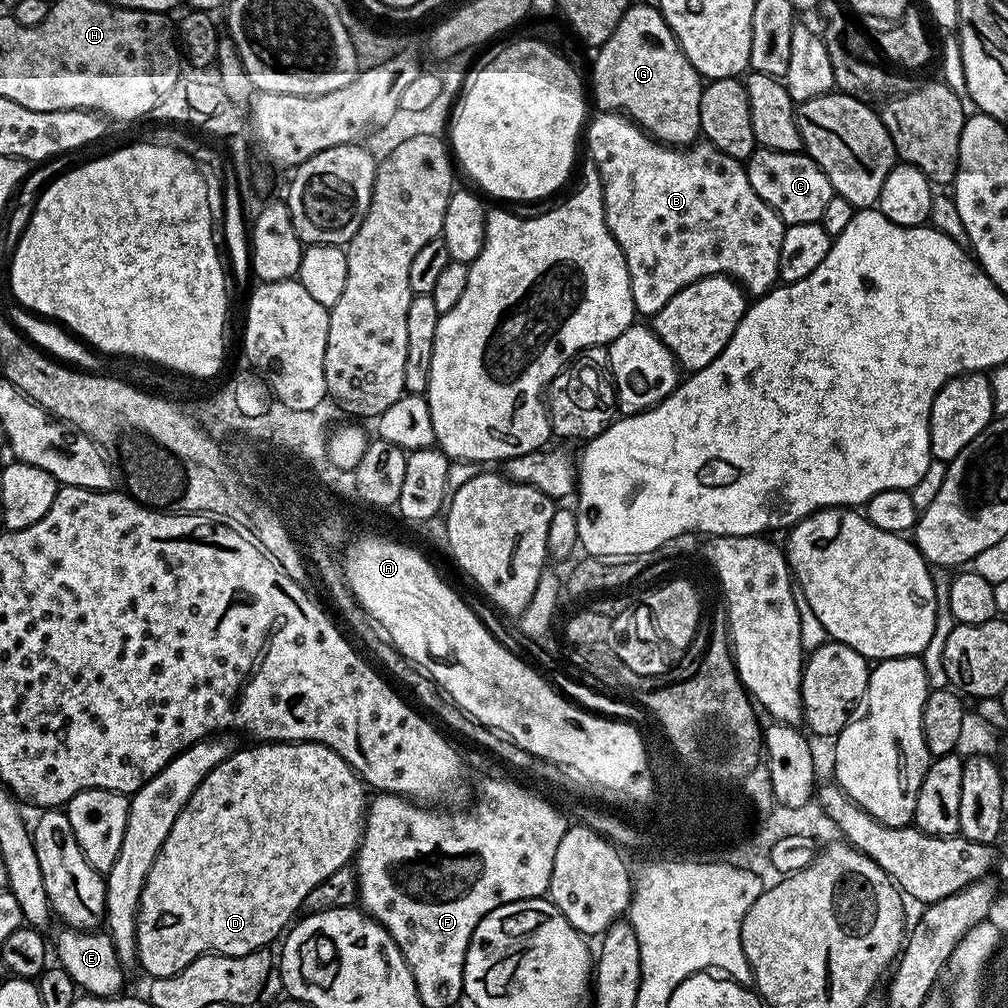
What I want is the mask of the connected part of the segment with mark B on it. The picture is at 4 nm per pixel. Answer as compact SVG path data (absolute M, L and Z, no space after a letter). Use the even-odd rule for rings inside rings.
M600 110L595 114L597 116L593 120L591 117L586 124L588 152L592 155L589 157L600 175L608 229L612 237L618 242L624 255L630 278L632 301L641 317L643 315L645 318L655 316L658 310L662 310L662 306L666 306L666 302L670 302L670 298L674 298L674 294L678 294L678 290L682 290L707 276L731 276L752 298L759 298L777 287L780 280L778 254L782 254L782 238L786 225L778 218L778 214L774 214L774 210L770 210L770 206L766 206L766 202L762 202L762 198L758 198L758 194L754 194L754 186L750 186L748 169L741 161L730 158L730 154L722 154L722 150L718 150L714 145L707 142L697 142L684 147L662 144L660 141L652 139L631 116L619 110L614 112Z

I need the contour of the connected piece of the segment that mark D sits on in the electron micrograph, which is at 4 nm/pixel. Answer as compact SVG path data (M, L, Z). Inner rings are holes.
M260 742L260 743L257 743L257 744L256 744L256 745L255 745L255 746L248 746L248 747L252 747L252 748L244 748L244 749L242 749L242 750L241 750L241 752L240 752L240 749L239 749L239 750L236 750L236 751L233 751L233 753L232 753L232 755L230 755L230 756L228 756L228 757L226 757L226 758L225 758L225 759L224 759L224 761L223 761L223 762L221 762L221 763L220 763L220 764L219 764L219 765L218 765L218 766L217 766L217 767L216 767L216 768L215 768L215 769L214 769L214 770L210 770L210 774L206 774L206 778L205 778L205 779L204 779L204 780L203 780L203 781L202 781L202 782L201 782L201 783L200 783L200 785L199 785L199 786L198 786L198 790L194 790L194 794L193 794L193 795L192 795L192 797L191 797L191 798L190 798L190 802L186 802L186 806L185 806L185 807L184 807L184 809L183 809L183 810L182 810L182 814L178 814L178 822L174 822L174 826L170 826L170 834L166 834L166 842L162 842L162 850L161 850L161 851L160 851L160 853L159 853L159 854L158 854L158 858L154 858L154 866L150 866L150 874L149 874L149 875L148 875L148 877L147 877L147 878L146 878L146 886L142 886L142 898L141 898L141 899L140 899L140 909L139 909L139 910L138 910L138 918L137 918L137 919L136 919L136 959L137 959L137 961L138 961L138 964L139 964L139 967L141 967L141 966L142 966L142 967L144 967L144 968L145 968L145 970L146 970L146 971L148 971L148 972L149 972L149 974L150 974L150 975L149 975L149 977L152 977L152 978L155 978L155 977L162 977L162 976L172 976L172 975L178 975L178 974L179 974L179 972L180 972L180 971L182 971L182 970L186 970L186 968L187 968L187 967L188 967L188 966L190 966L190 964L191 964L191 963L192 963L192 962L194 962L194 960L195 960L195 959L197 959L197 958L198 958L198 957L200 957L200 956L204 956L204 955L206 955L206 954L208 954L208 953L216 953L216 954L218 954L218 955L224 955L224 956L240 956L240 955L246 955L246 954L250 954L250 953L251 953L251 952L254 952L254 951L258 951L258 949L259 949L259 948L267 948L267 947L269 947L269 945L271 945L271 944L272 944L272 942L271 942L271 940L276 940L276 939L277 939L277 940L276 940L276 941L279 941L279 940L280 940L280 939L281 939L281 936L282 936L282 933L283 933L283 932L284 932L284 931L285 931L285 929L287 929L287 928L288 928L288 927L289 927L289 925L291 925L291 924L292 924L292 923L293 923L293 921L295 921L295 920L296 920L296 919L297 919L297 916L298 916L298 913L299 913L299 912L300 912L300 911L301 911L301 909L303 909L303 907L304 907L304 899L305 899L305 898L306 898L306 896L307 896L307 895L308 895L308 894L310 894L310 892L311 892L311 891L312 891L312 890L314 890L314 888L315 888L315 887L316 887L316 886L318 886L318 884L319 884L319 883L321 883L321 882L323 882L323 880L324 880L324 879L326 879L326 878L329 878L329 877L330 877L330 876L331 876L331 875L332 875L332 874L334 874L334 872L335 872L335 871L336 871L336 870L338 870L338 869L339 869L339 868L340 868L340 867L346 867L346 866L348 866L348 865L349 865L349 864L350 864L350 861L351 861L351 860L352 860L352 859L353 859L353 857L355 857L355 854L356 854L356 849L357 849L357 848L359 848L359 847L360 847L360 840L361 840L361 839L362 839L362 837L364 837L364 817L365 817L365 815L366 815L366 813L367 813L367 811L368 811L368 805L369 805L369 803L370 803L370 792L369 792L369 789L368 789L368 788L367 788L367 787L366 787L366 785L365 785L365 783L364 783L364 781L363 781L363 780L361 780L361 778L360 778L360 775L358 775L358 773L357 773L357 772L355 772L355 770L354 770L354 769L352 769L352 767L351 767L351 766L349 766L349 764L347 764L347 763L346 763L346 762L345 762L345 760L344 760L344 759L343 759L343 758L342 758L342 757L340 757L340 756L339 756L339 755L338 755L338 754L334 754L334 750L330 750L330 749L329 749L329 748L327 748L327 747L326 747L326 746L322 746L322 745L321 745L321 744L298 744L298 743L295 743L295 742Z

